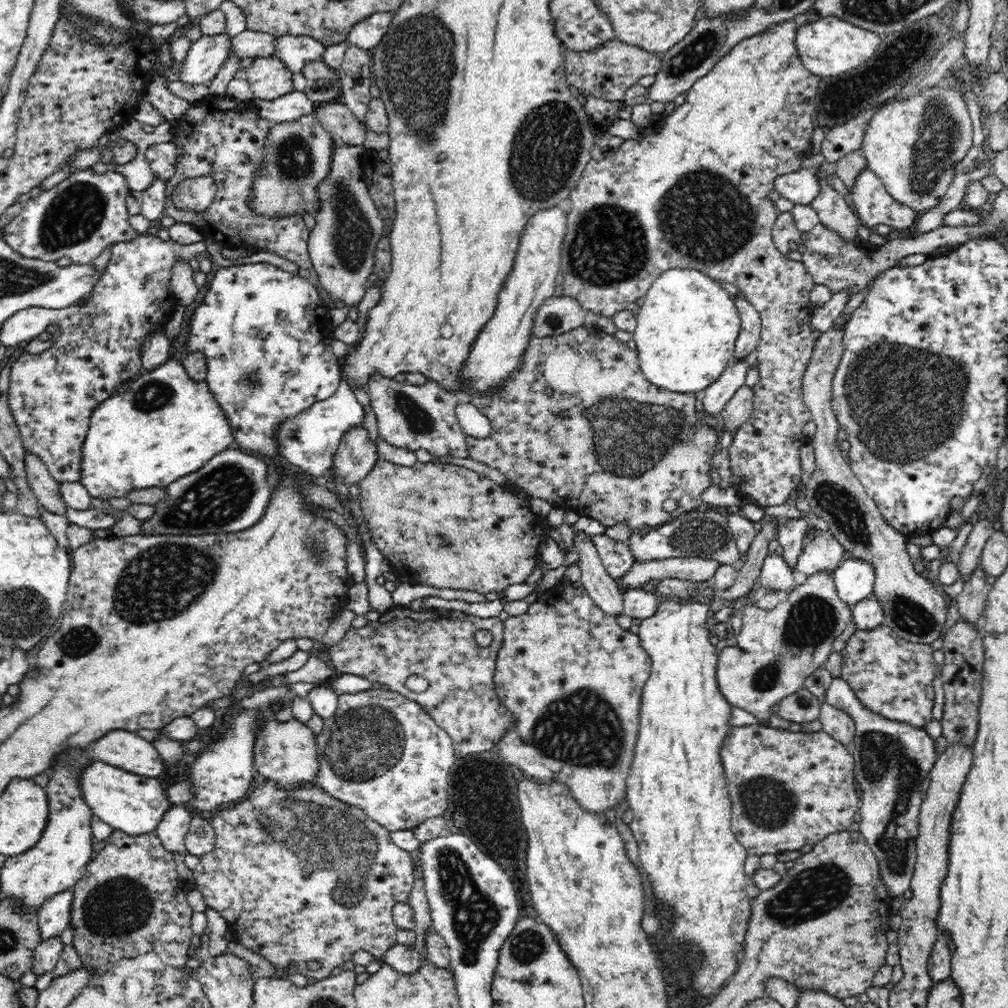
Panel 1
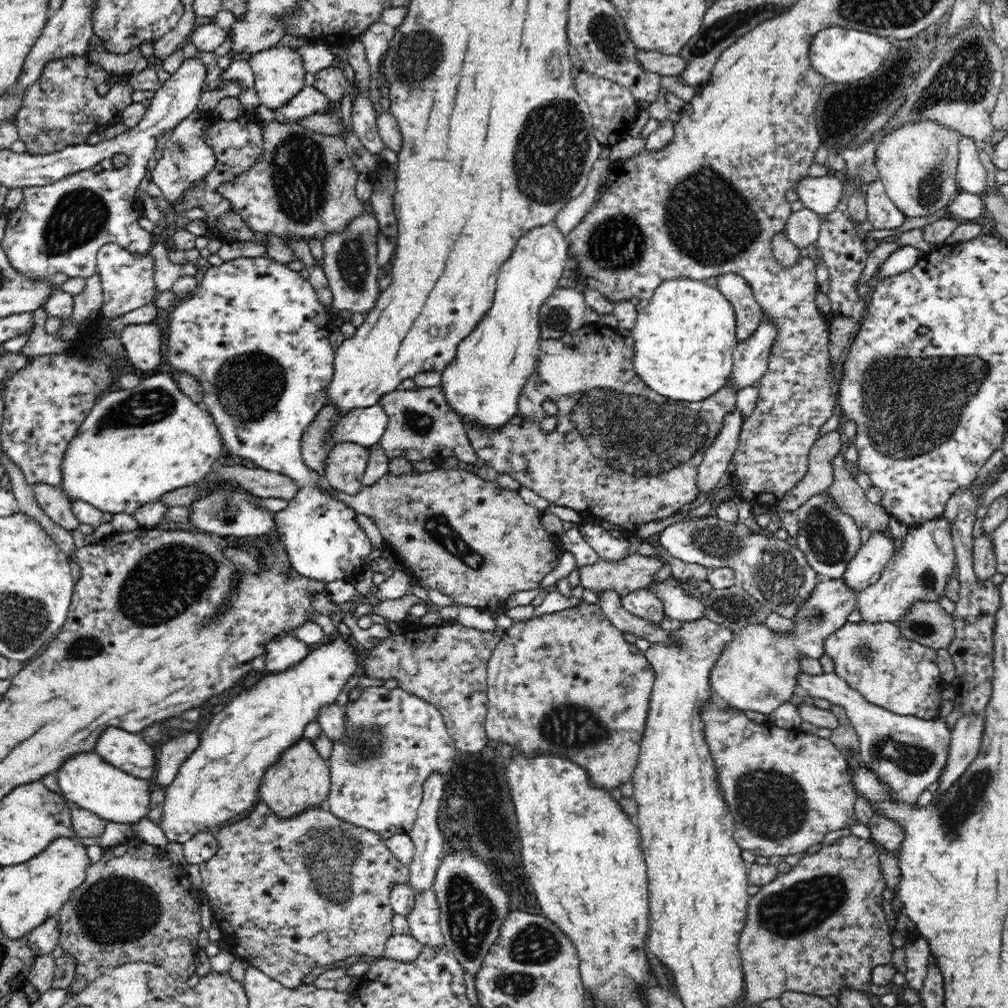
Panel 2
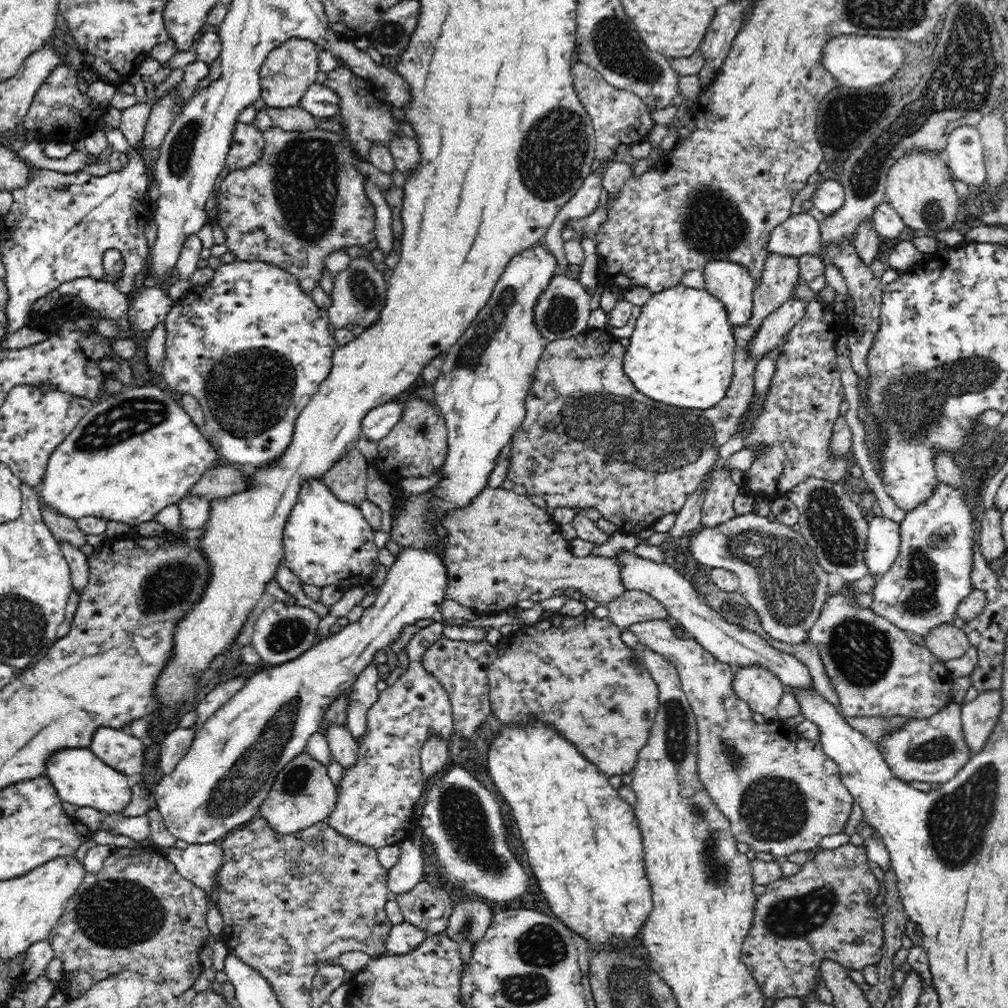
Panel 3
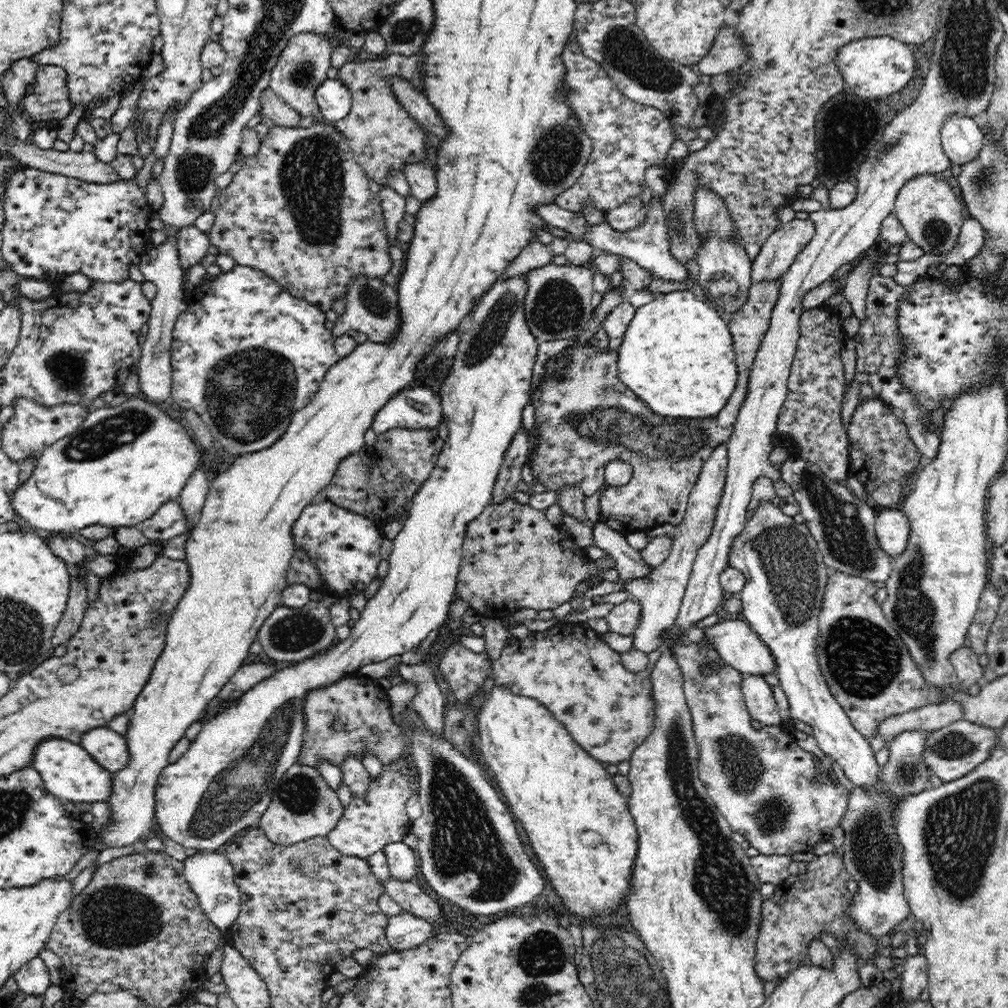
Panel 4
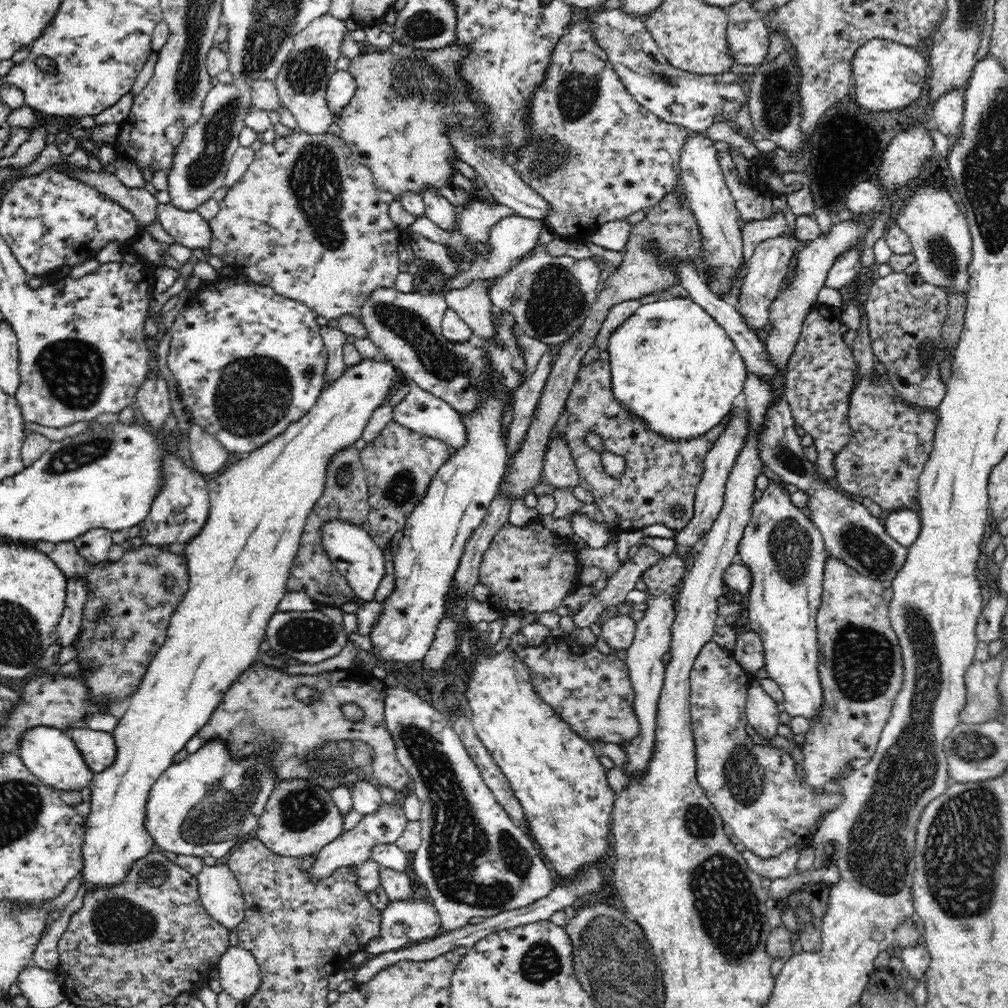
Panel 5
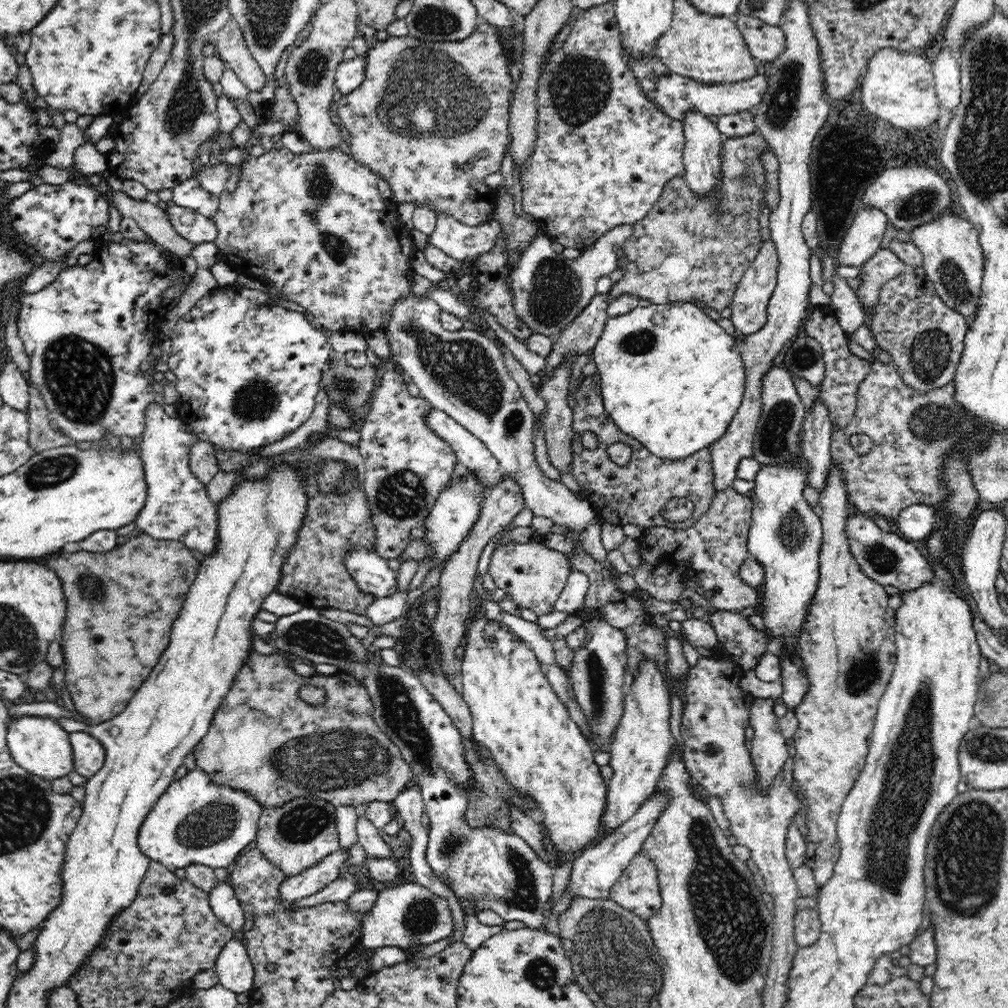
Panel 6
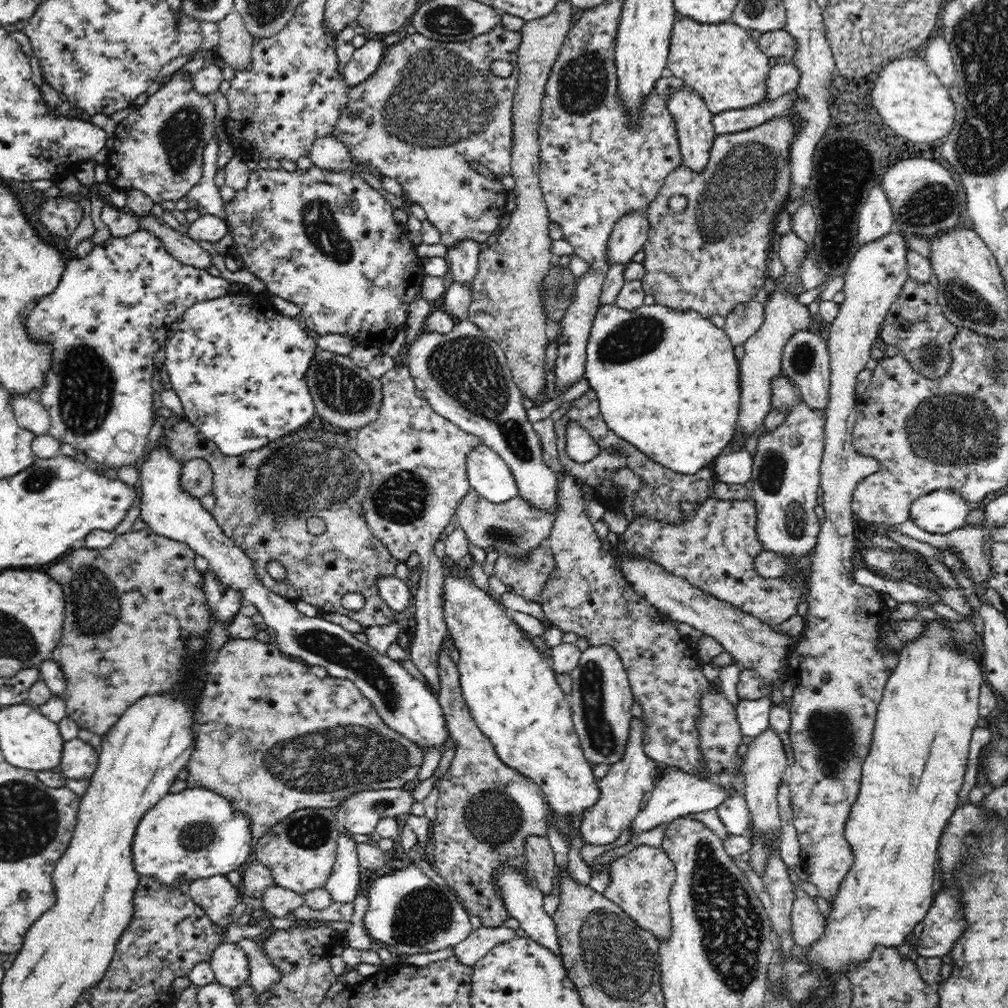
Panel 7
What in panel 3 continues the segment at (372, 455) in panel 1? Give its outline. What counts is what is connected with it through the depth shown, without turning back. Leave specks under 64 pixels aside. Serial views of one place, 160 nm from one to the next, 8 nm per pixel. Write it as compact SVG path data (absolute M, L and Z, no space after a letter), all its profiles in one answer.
M358 448L354 449L334 464L323 481L338 500L359 507L366 500L368 463Z

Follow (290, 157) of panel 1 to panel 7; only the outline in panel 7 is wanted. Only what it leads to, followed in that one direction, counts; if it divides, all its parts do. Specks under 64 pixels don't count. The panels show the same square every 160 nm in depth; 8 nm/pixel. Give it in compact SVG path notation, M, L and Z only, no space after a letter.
M313 166L307 173L300 170L290 173L285 169L259 168L256 171L250 171L249 175L250 178L246 188L235 191L233 201L225 203L224 214L227 214L227 219L224 221L232 229L234 236L233 244L228 253L233 254L236 258L242 258L243 268L246 268L248 272L252 272L262 282L269 296L279 296L296 305L301 310L298 317L304 319L304 324L313 335L338 334L342 335L342 337L352 337L356 345L364 347L381 348L390 343L398 330L406 325L409 315L408 309L418 295L425 275L420 256L416 253L416 246L408 240L405 227L392 214L392 204L362 177L326 171L316 166Z

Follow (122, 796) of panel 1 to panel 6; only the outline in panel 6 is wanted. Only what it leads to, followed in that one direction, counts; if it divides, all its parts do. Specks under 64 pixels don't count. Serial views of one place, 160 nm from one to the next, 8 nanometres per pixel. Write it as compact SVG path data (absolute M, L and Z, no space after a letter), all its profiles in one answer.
M50 717L9 718L6 724L6 746L18 766L47 781L62 778L70 774L74 768L69 733L59 725L57 720Z

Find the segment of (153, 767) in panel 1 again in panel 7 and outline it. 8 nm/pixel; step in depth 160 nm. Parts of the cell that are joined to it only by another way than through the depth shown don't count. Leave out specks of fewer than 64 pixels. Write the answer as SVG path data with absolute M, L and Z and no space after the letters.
M76 737L63 744L58 768L65 780L85 782L94 774L98 760L94 748Z

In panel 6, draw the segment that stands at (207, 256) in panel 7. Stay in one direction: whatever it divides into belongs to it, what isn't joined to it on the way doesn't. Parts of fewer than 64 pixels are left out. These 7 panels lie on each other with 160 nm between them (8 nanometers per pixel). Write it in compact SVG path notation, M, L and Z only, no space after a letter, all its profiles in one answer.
M114 191L111 201L122 216L133 218L148 238L178 261L192 255L192 251L198 246L175 229L165 210L160 209L158 205L130 198L122 191Z

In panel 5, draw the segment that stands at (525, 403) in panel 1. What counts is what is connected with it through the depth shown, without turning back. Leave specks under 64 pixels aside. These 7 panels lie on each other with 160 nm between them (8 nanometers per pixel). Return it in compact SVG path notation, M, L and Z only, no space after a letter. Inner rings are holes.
M599 359L581 368L578 379L575 381L565 402L565 409L569 412L565 434L577 466L579 485L591 492L593 503L604 515L605 523L612 531L638 530L638 528L643 529L645 526L652 526L652 524L664 524L668 528L679 531L689 525L694 516L695 494L703 475L705 456L708 455L710 448L713 448L718 436L721 436L720 432L726 426L728 417L718 424L717 427L706 432L702 438L694 438L694 440L688 440L688 442L669 442L661 438L659 434L646 428L646 425L638 417L630 416L630 412L626 411L614 399L609 362L608 360ZM586 432L597 432L604 439L605 451L624 457L626 468L624 468L624 472L618 478L609 476L601 461L601 454L590 450L586 446ZM678 504L682 504L686 509L686 514L684 514L682 519L672 517L672 512L670 511L672 506L678 506Z

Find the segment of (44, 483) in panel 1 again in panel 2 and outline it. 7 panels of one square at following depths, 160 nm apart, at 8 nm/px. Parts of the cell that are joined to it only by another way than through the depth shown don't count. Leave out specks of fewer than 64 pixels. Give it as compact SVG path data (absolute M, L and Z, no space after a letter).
M37 484L33 486L33 491L38 505L54 523L70 532L79 528L80 523L71 509L70 501L59 486Z

